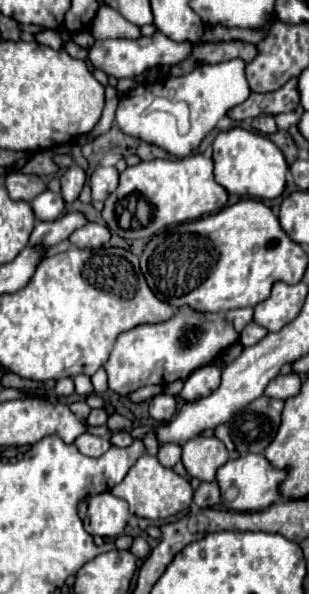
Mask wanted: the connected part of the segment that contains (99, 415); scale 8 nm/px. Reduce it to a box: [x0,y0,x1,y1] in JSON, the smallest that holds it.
[86,409,108,427]

